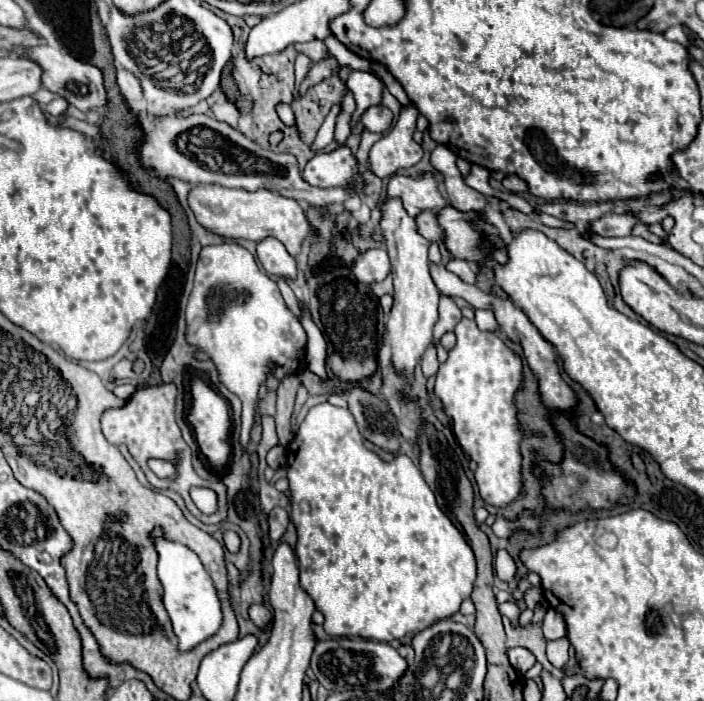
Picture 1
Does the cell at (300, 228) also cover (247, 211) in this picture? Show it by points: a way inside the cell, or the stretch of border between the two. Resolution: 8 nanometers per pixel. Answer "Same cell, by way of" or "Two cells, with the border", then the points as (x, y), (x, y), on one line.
Same cell, by way of (274, 220)

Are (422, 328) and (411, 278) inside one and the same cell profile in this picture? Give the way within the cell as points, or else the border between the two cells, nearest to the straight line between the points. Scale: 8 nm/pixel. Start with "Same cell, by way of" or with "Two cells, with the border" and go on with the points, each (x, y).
Same cell, by way of (412, 306)

